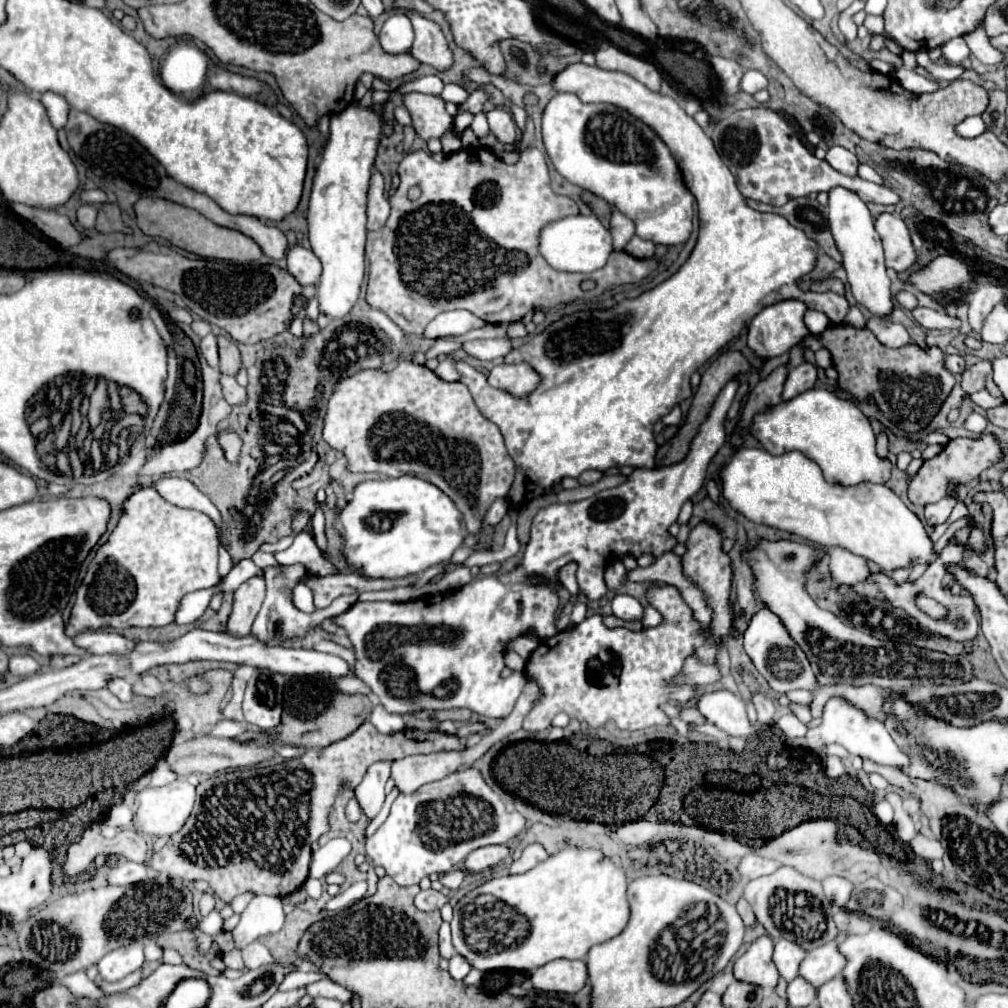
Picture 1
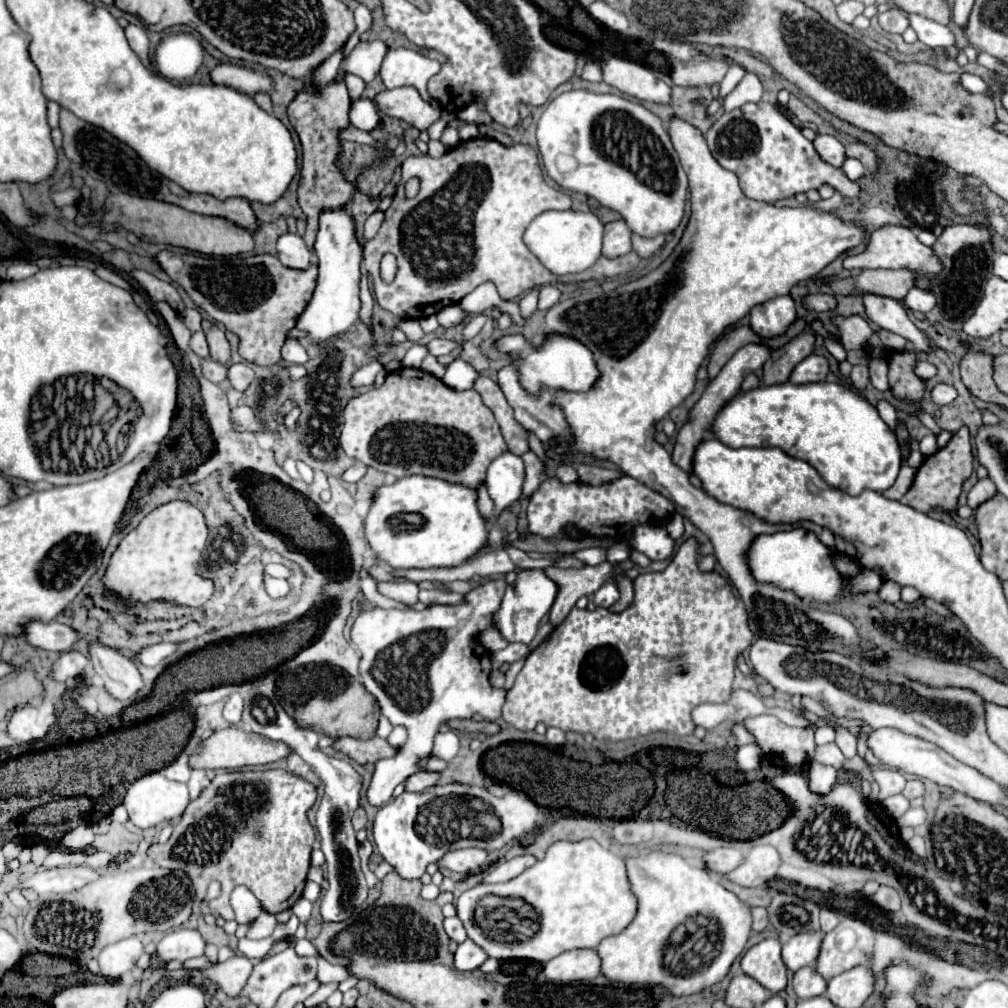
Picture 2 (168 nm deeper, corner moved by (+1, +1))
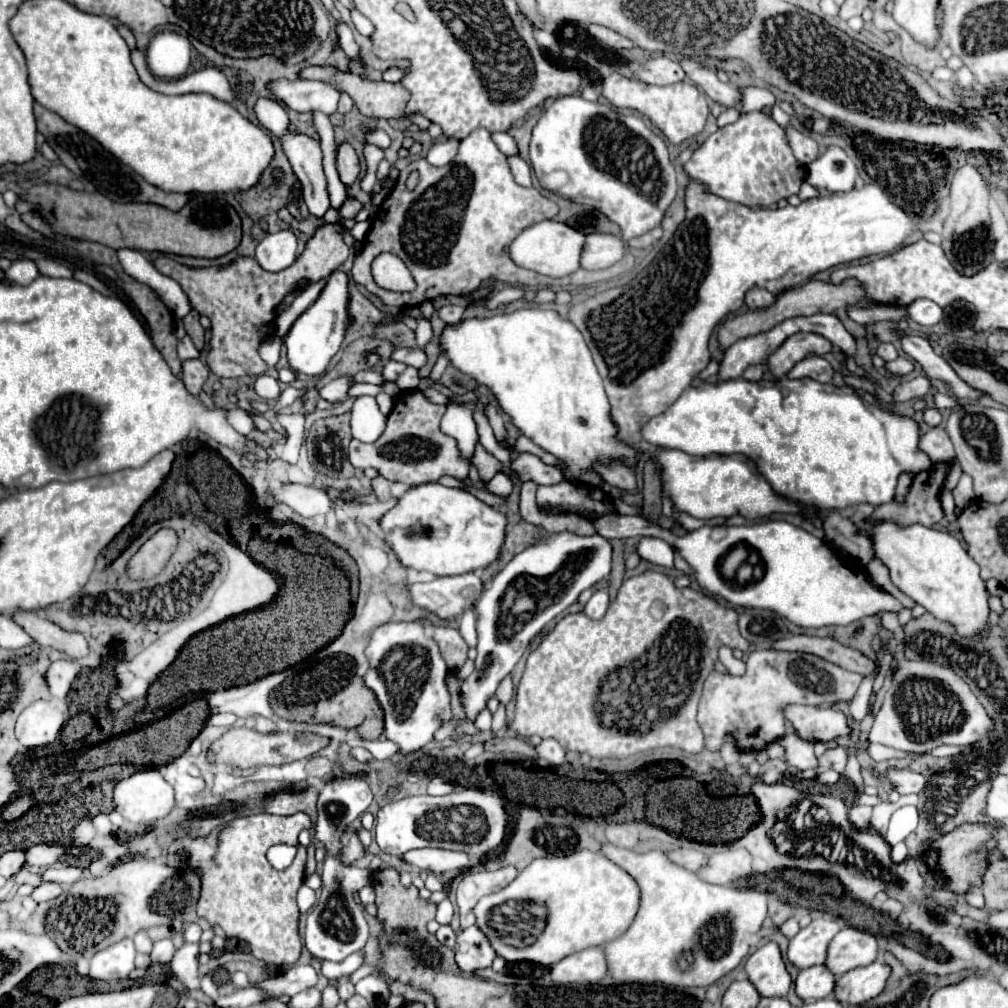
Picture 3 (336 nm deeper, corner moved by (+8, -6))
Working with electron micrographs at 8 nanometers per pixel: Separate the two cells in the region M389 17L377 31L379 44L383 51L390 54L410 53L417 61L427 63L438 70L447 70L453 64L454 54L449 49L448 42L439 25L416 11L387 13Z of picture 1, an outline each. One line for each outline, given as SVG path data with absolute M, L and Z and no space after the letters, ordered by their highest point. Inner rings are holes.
M410 10L407 14L414 30L413 46L409 53L417 61L438 70L447 70L454 62L454 54L449 49L439 25L416 11Z
M394 12L387 13L389 17L377 31L379 44L383 51L390 54L409 53L413 46L414 30L413 24L407 13Z

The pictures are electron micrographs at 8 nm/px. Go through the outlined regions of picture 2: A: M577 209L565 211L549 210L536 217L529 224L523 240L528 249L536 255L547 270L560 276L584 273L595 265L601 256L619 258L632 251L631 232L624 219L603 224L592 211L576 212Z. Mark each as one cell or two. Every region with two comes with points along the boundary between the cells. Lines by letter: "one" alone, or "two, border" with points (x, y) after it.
A: two, border (605, 225), (601, 242), (602, 255)

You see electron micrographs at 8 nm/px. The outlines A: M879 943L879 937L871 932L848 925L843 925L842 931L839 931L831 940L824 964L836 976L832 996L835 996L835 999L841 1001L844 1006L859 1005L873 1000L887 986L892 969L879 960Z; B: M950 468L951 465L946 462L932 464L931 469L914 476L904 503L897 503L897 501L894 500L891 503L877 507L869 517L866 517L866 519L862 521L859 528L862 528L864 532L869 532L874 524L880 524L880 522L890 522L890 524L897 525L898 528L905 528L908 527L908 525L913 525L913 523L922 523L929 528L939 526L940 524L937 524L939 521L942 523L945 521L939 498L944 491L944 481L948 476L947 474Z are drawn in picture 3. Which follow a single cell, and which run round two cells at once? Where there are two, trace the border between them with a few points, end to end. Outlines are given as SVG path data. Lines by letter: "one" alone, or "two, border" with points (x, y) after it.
A: two, border (878, 959), (857, 966), (836, 976)
B: one

